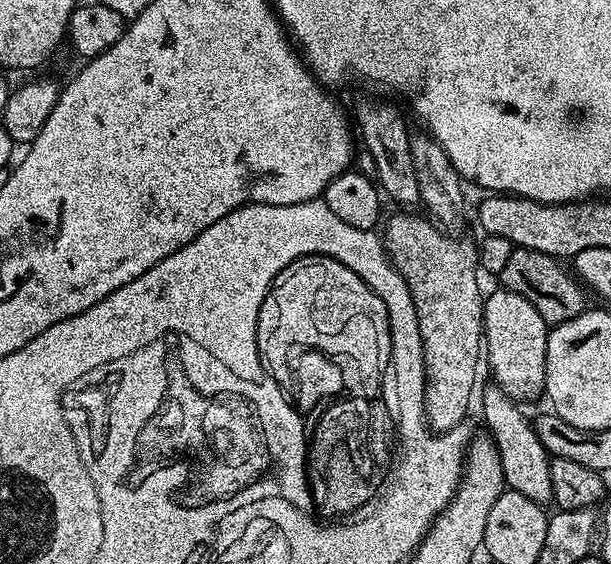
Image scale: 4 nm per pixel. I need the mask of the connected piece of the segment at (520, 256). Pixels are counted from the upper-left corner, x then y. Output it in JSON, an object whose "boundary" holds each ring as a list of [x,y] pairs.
{"boundary":[[[516,247],[509,253],[509,261],[505,269],[501,269],[497,279],[498,282],[503,282],[500,284],[506,290],[515,291],[525,297],[525,301],[529,301],[529,305],[533,305],[533,309],[541,313],[545,322],[556,325],[571,321],[589,307],[589,302],[583,296],[584,284],[568,268],[567,272],[563,267],[566,266],[552,255],[537,253],[537,249]]]}

